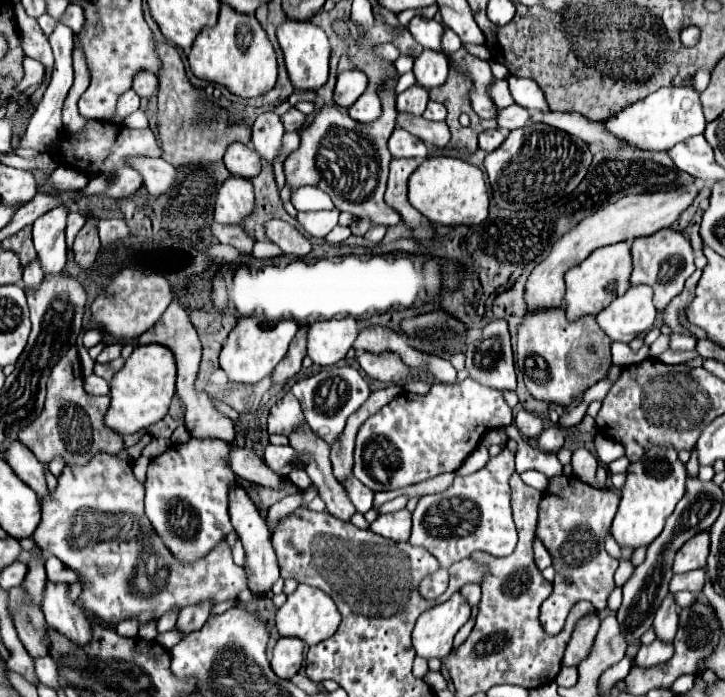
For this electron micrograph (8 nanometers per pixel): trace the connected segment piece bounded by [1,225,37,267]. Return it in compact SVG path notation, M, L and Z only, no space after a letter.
M31 225L21 229L18 233L15 233L13 237L5 239L1 245L3 245L5 249L13 249L13 251L21 257L21 265L23 265L23 267L25 267L31 259L37 257L35 249L33 249Z

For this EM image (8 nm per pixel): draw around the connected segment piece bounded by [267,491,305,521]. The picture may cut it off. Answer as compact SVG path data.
M305 491L295 493L295 495L289 495L289 497L283 497L281 501L277 501L277 505L269 507L267 519L269 519L269 521L277 521L277 519L281 519L281 517L291 515L291 513L303 503L303 493L305 493Z

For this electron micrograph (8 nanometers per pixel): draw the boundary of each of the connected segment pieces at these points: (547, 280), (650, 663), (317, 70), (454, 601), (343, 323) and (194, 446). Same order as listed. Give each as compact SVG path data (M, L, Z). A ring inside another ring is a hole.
M693 181L693 185L681 185L681 189L669 189L669 191L655 191L655 193L643 193L643 195L627 195L614 203L602 205L595 213L591 213L587 219L583 219L577 227L573 227L567 235L563 235L551 249L549 257L543 259L529 275L525 283L525 305L527 311L539 311L539 309L551 309L561 307L563 295L565 295L565 281L563 275L571 267L585 261L595 249L613 245L619 241L633 241L637 237L647 237L657 233L659 229L671 227L679 215L695 201L695 197L701 191L701 183Z
M655 639L651 645L641 645L633 659L633 667L653 667L665 663L673 657L673 643L663 643Z
M287 19L279 29L277 29L277 41L281 45L283 51L283 59L285 59L285 67L287 67L287 75L293 83L295 89L319 89L327 83L327 75L329 75L329 41L327 35L321 27L313 25L311 21L291 21Z
M455 593L445 603L421 613L413 629L413 647L417 655L425 659L443 659L453 649L453 637L469 615L471 607L461 593Z
M327 319L307 325L307 355L317 365L335 365L345 359L359 335L357 319Z
M191 437L187 443L171 445L163 455L155 457L149 463L147 481L145 481L145 489L147 489L145 513L153 523L153 527L157 529L163 543L169 547L169 551L183 563L191 563L207 555L227 533L233 531L229 521L229 511L227 511L227 503L229 503L227 495L229 489L233 487L235 473L229 469L229 465L225 465L227 455L229 455L227 441Z

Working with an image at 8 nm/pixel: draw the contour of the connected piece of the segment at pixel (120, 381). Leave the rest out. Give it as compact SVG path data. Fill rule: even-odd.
M153 343L137 345L123 369L111 379L111 407L105 415L105 425L121 435L129 435L161 421L175 395L175 377L177 365L171 349Z

